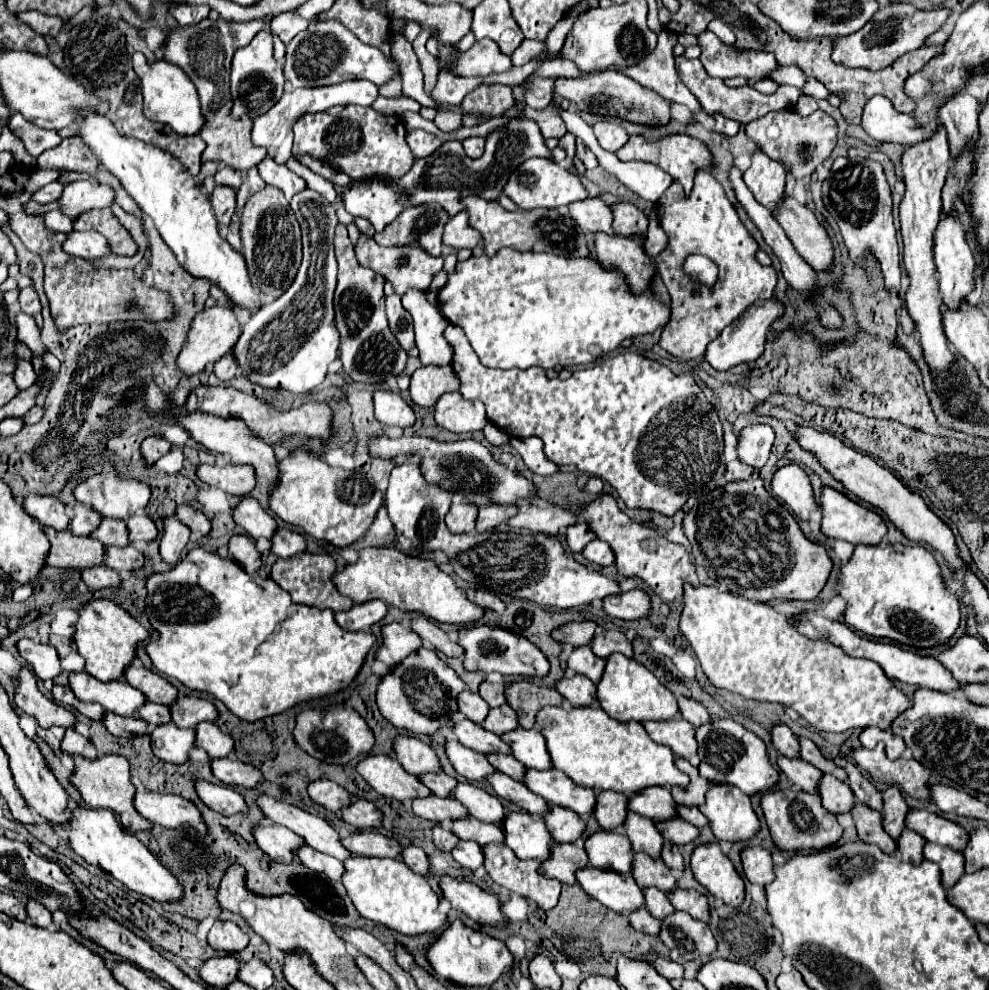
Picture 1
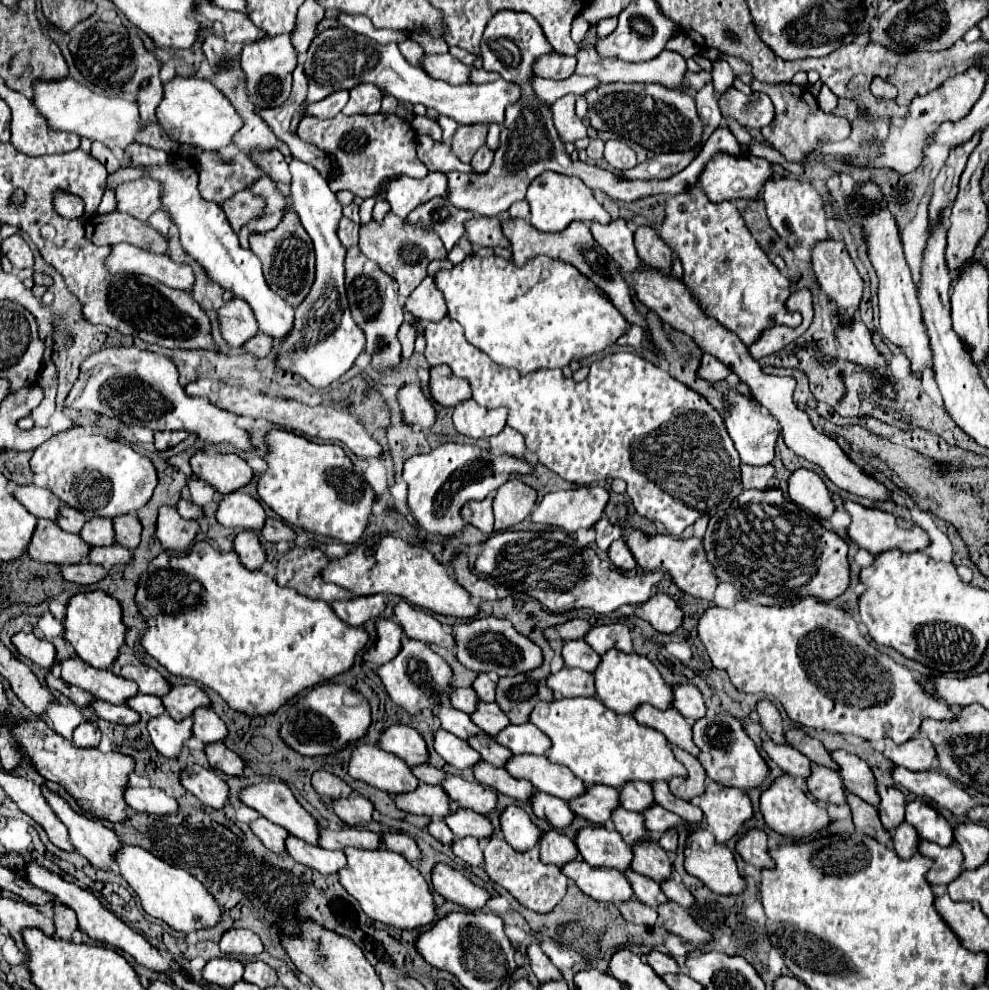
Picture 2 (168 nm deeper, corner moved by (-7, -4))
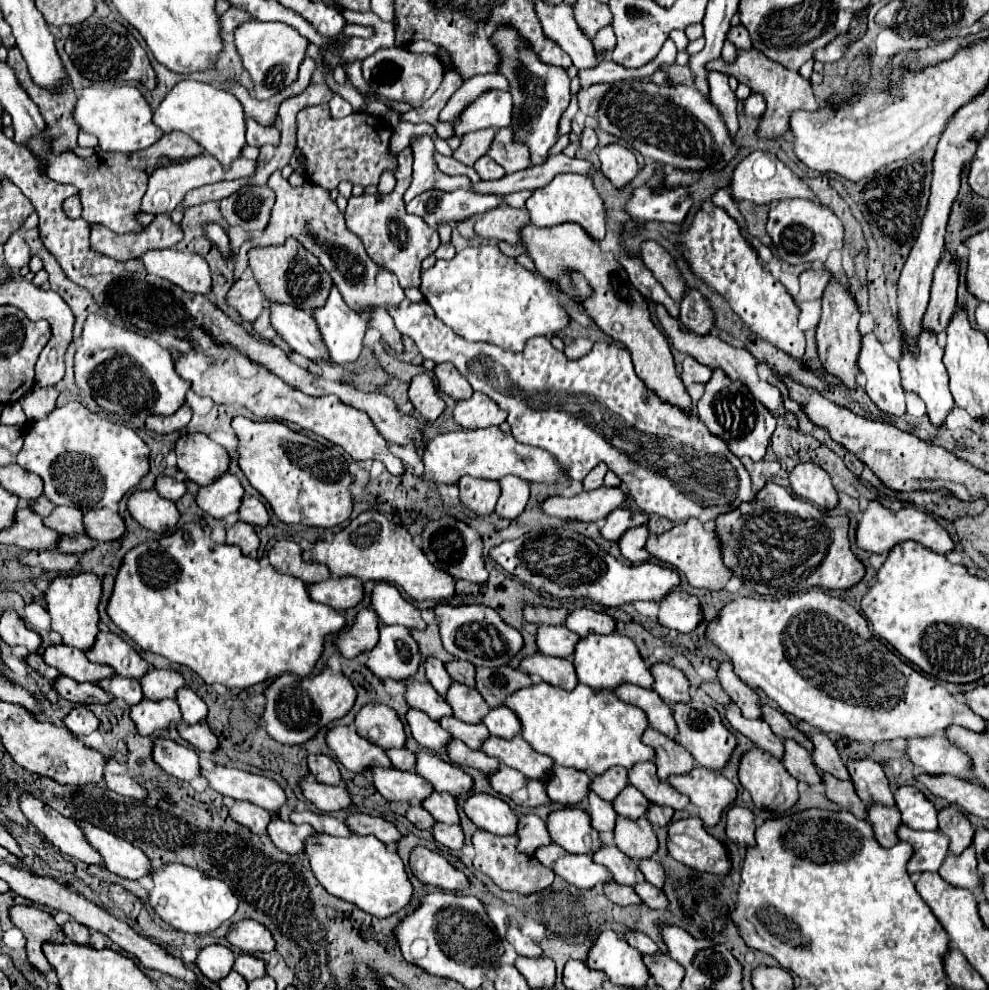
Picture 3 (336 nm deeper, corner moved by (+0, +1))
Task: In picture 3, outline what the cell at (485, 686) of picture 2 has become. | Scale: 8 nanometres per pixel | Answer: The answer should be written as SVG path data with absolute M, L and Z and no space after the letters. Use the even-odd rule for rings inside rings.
M452 661L452 663L446 663L446 671L458 683L464 683L468 687L474 687L476 685L476 667L472 663Z

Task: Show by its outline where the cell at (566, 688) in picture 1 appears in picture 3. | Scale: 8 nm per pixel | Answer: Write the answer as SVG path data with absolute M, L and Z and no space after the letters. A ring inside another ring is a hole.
M536 653L534 657L528 657L520 663L520 667L530 673L530 675L538 675L542 681L554 685L554 687L562 687L566 691L572 691L578 685L578 677L576 677L576 669L572 665L570 659L560 659L560 657L548 657L542 653Z

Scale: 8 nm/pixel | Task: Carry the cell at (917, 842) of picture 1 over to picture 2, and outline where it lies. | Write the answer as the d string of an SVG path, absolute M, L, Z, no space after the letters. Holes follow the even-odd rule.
M903 822L899 828L895 828L893 848L901 858L911 858L911 854L917 852L917 842L919 842L919 834L911 824Z

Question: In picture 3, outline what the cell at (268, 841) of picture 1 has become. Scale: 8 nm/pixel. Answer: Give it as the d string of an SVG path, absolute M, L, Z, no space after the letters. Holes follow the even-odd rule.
M236 801L230 807L230 815L240 825L248 827L254 835L266 835L266 827L268 827L268 821L270 821L270 813L264 811L262 807L250 805L250 803L244 803L244 801Z

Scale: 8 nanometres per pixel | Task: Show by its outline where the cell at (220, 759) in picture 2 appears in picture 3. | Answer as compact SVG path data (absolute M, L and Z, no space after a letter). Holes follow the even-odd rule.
M196 723L196 725L178 725L178 733L196 749L200 751L218 751L220 743L218 737L210 731L206 723Z

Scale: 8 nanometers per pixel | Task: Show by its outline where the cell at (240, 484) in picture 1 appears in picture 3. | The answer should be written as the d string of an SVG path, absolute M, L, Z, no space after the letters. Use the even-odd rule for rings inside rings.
M204 433L180 437L174 451L178 455L178 469L198 485L210 485L210 481L228 473L228 451Z

